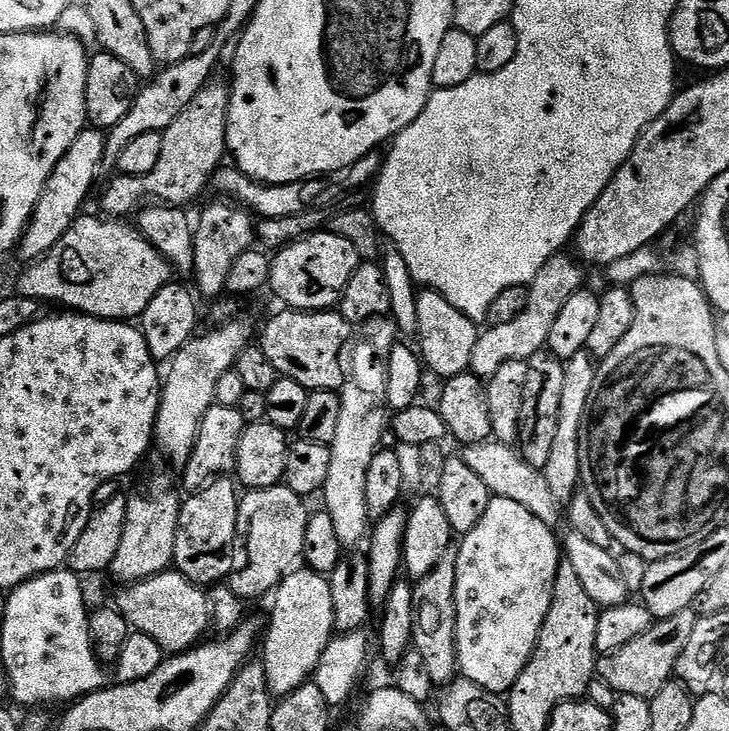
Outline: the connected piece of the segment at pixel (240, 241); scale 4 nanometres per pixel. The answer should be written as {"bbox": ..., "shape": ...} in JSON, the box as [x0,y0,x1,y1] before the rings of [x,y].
{"bbox":[194,202,258,298],"shape":[[[216,202],[220,204],[212,204],[197,219],[194,224],[194,254],[196,255],[196,270],[194,273],[194,288],[201,297],[216,296],[212,298],[220,298],[228,292],[228,279],[230,278],[230,270],[234,267],[234,262],[238,262],[238,258],[242,258],[242,254],[253,251],[254,245],[258,240],[258,224],[251,212],[246,208],[240,207],[235,202]]]}

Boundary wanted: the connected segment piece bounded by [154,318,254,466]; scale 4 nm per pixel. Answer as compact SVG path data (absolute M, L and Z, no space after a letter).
M239 318L231 322L221 323L213 332L197 335L178 354L172 357L162 380L160 409L156 415L156 431L154 433L155 451L160 451L168 460L177 466L188 463L196 445L196 439L202 426L202 418L206 418L206 410L216 403L214 390L222 379L222 374L233 371L236 360L250 347L254 340L252 328L243 324Z

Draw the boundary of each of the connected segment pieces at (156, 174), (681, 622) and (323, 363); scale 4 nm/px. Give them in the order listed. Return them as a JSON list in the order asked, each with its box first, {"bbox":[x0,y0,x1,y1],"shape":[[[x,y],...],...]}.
[{"bbox":[103,82,232,217],"shape":[[[210,82],[198,90],[198,94],[194,94],[194,102],[190,102],[190,106],[186,106],[186,110],[182,110],[174,122],[170,122],[170,126],[163,132],[162,158],[158,158],[158,166],[154,166],[150,174],[115,177],[116,181],[104,192],[103,211],[109,217],[131,217],[145,203],[143,200],[147,196],[153,196],[156,199],[153,201],[164,206],[188,206],[191,200],[199,198],[203,188],[207,189],[211,185],[213,174],[226,160],[226,126],[232,97],[227,83],[216,83]]]},{"bbox":[596,608,696,701],"shape":[[[687,608],[665,620],[656,620],[650,630],[646,630],[646,634],[622,646],[622,650],[614,650],[614,654],[600,656],[596,661],[596,676],[621,696],[634,694],[650,701],[673,679],[678,654],[682,654],[682,649],[686,647],[686,642],[694,630],[696,617],[696,613]]]},{"bbox":[258,310,354,392],"shape":[[[283,310],[268,320],[264,333],[259,333],[258,347],[274,362],[274,370],[286,380],[298,382],[304,388],[314,392],[334,392],[344,386],[344,364],[342,357],[354,336],[353,325],[349,324],[339,311],[302,312],[299,310]]]}]

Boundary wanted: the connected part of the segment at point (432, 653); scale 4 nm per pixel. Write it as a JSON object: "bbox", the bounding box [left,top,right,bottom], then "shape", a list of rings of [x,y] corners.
{"bbox":[412,550,458,686],"shape":[[[449,550],[426,574],[426,578],[416,585],[414,594],[414,630],[412,631],[412,648],[422,654],[422,663],[430,673],[433,685],[448,686],[457,679],[456,666],[456,606],[454,604],[454,586],[458,582],[456,573],[456,552]]]}

